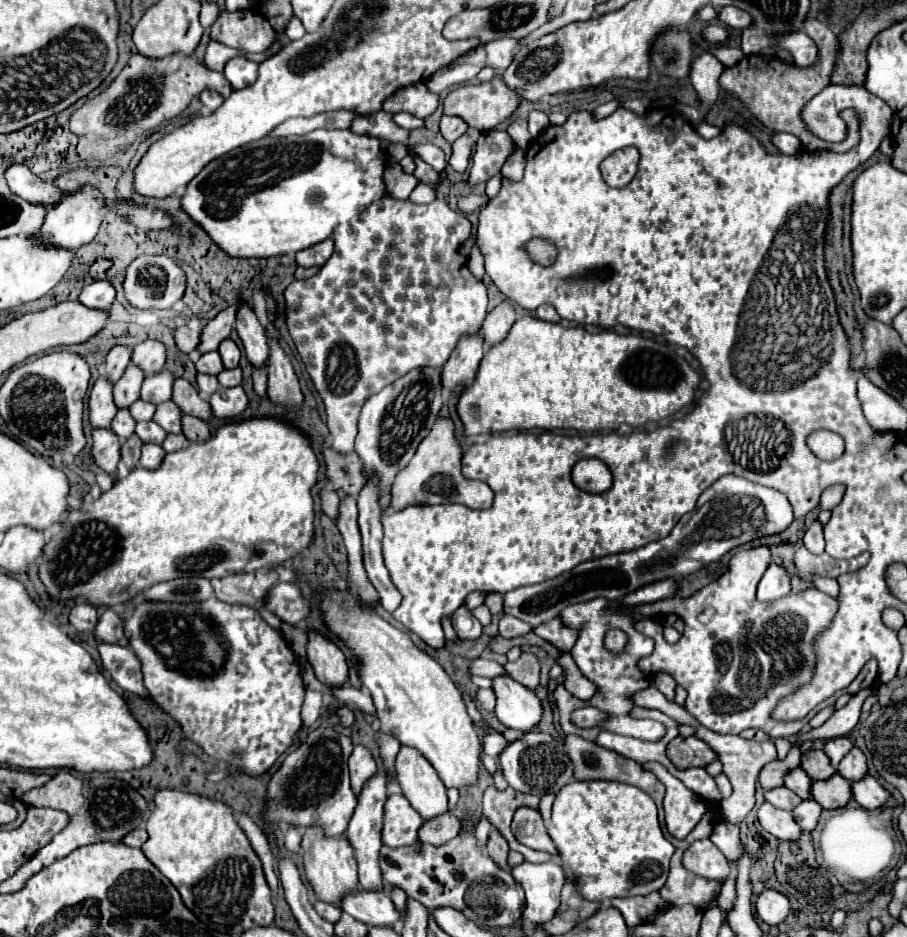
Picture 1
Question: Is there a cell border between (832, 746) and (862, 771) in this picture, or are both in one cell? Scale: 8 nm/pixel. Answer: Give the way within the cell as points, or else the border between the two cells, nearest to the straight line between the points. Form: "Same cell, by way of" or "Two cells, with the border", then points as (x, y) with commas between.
Two cells, with the border (837, 768), (840, 764), (840, 761), (842, 761), (842, 759), (846, 757), (848, 753), (850, 753), (850, 751), (852, 751), (856, 744)

